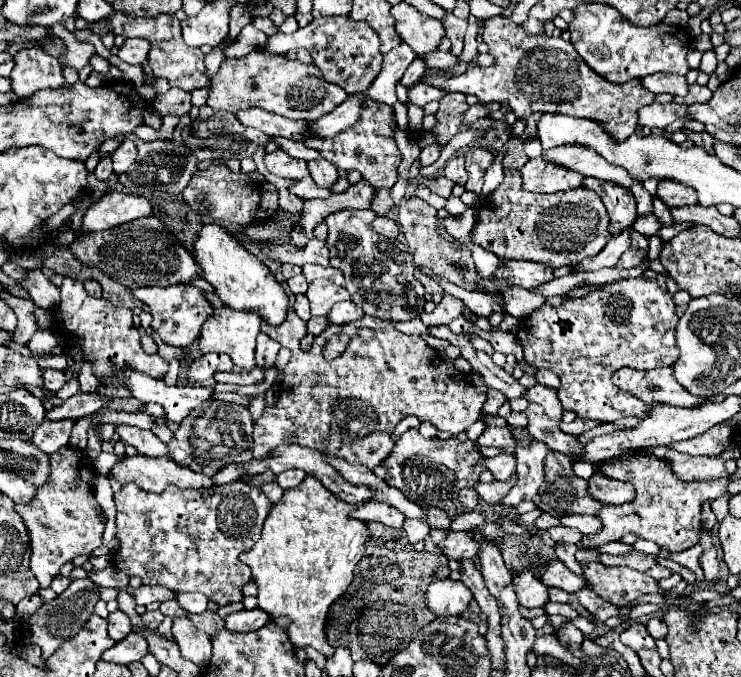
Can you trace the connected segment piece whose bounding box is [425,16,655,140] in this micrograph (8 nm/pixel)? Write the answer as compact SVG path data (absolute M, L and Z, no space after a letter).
M493 16L485 20L485 30L483 30L483 42L489 46L489 54L495 56L495 64L489 68L469 68L465 74L455 76L445 80L445 72L441 72L435 78L427 78L425 82L431 86L437 86L445 92L463 92L463 94L473 94L479 98L479 102L499 102L499 104L511 104L511 110L515 116L523 122L533 112L559 112L575 118L589 118L589 120L599 120L603 124L605 132L611 132L615 140L627 140L635 128L637 128L637 110L645 104L651 104L655 96L647 92L639 80L631 80L625 84L609 84L603 80L599 74L595 74L583 60L577 56L573 44L569 40L563 40L561 36L547 36L545 32L529 36L521 24L515 24L511 18L505 16Z

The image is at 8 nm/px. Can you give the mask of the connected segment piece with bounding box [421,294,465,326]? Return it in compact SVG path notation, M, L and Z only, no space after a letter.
M445 294L443 300L435 306L435 310L431 314L421 314L421 320L429 326L429 324L449 324L453 318L461 316L463 314L463 308L465 304L451 296L451 294Z

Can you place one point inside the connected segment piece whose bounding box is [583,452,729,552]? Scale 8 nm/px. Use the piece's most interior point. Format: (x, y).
(667, 510)

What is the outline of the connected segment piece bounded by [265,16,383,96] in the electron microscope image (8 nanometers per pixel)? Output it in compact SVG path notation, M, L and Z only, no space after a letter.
M327 16L315 18L305 28L293 34L275 34L269 38L265 50L271 54L283 54L295 48L305 48L313 56L313 64L323 72L323 78L331 84L343 88L349 96L355 92L365 92L375 76L381 72L383 54L379 50L379 36L367 22L355 22L351 16Z

